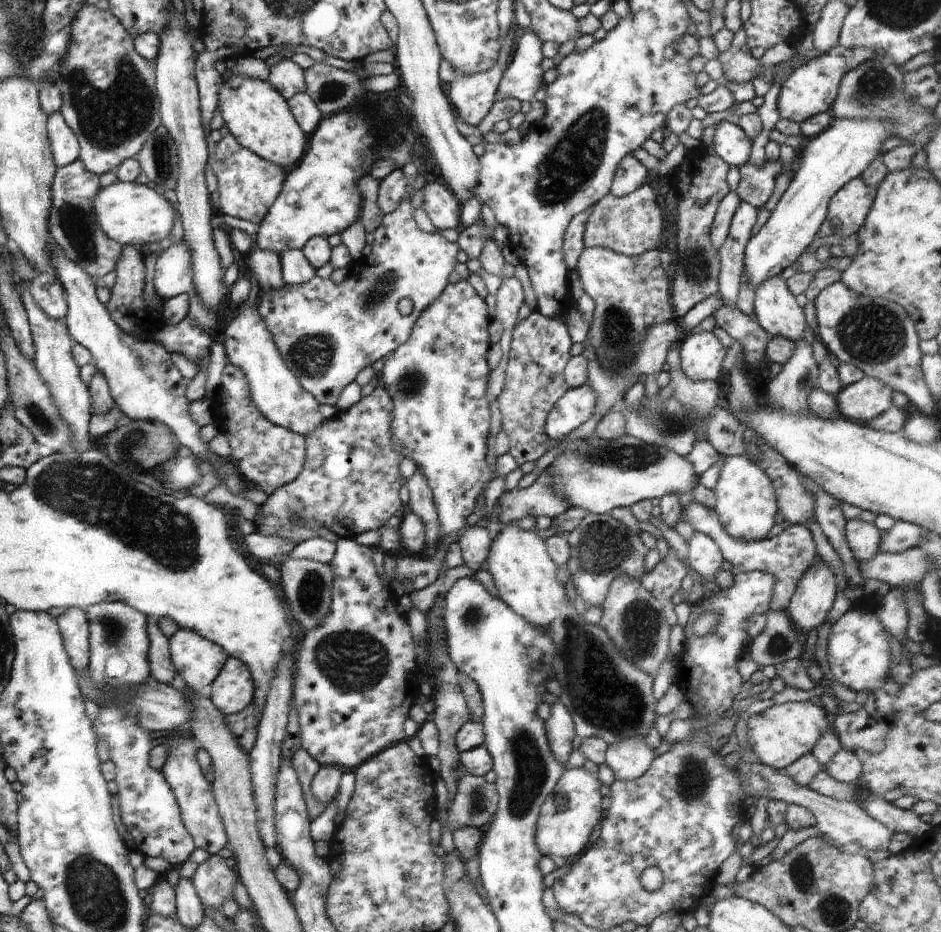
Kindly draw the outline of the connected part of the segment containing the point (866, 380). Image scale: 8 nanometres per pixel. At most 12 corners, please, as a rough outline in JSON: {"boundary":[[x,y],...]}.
{"boundary":[[864,376],[836,394],[839,414],[870,423],[892,392]]}

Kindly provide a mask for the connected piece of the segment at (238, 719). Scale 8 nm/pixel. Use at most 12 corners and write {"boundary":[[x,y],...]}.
{"boundary":[[253,701],[223,716],[244,753],[257,738],[261,710]]}

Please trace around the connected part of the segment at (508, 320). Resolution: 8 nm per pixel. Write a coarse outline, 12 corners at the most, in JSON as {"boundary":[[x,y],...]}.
{"boundary":[[516,277],[496,292],[495,318],[506,334],[515,328],[525,296]]}

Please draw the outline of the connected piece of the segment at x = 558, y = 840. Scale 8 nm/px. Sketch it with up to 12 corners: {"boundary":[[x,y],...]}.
{"boundary":[[566,768],[539,807],[543,857],[571,861],[604,816],[599,778]]}

